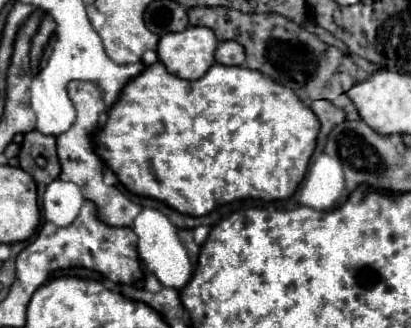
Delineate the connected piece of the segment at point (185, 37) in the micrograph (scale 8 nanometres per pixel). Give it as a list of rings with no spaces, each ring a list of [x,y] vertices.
[[[187,27],[181,33],[165,33],[159,41],[159,61],[177,77],[195,81],[215,63],[219,41],[209,27]]]

